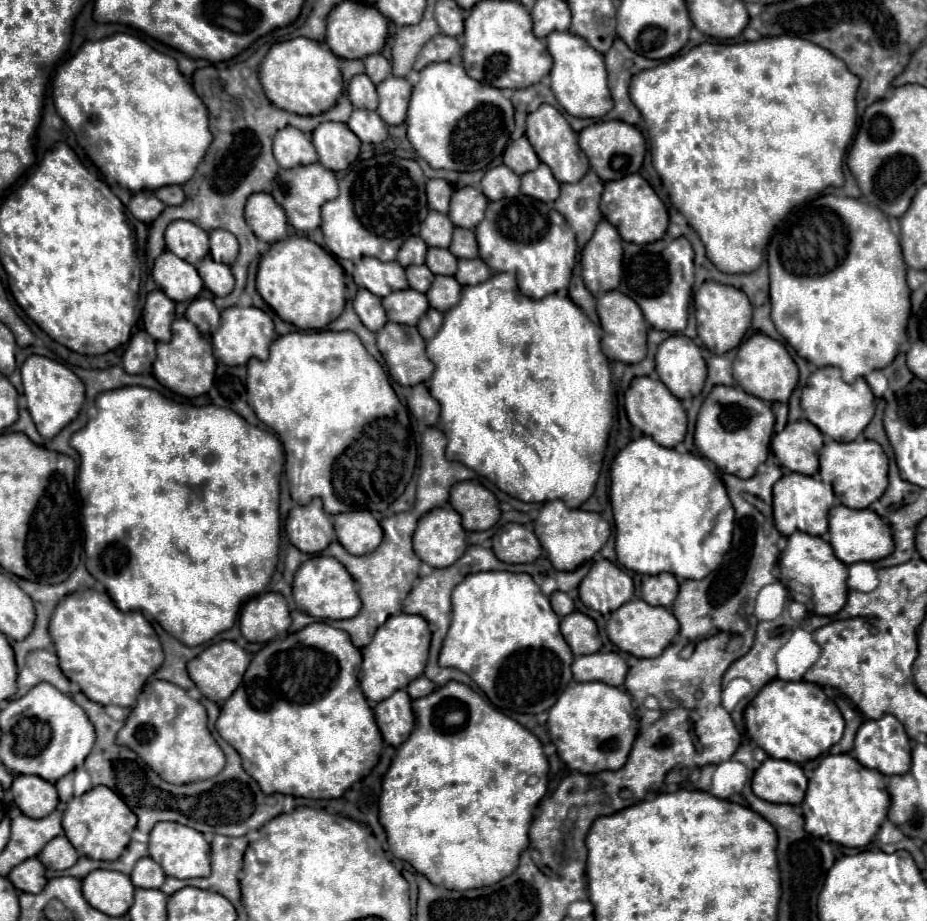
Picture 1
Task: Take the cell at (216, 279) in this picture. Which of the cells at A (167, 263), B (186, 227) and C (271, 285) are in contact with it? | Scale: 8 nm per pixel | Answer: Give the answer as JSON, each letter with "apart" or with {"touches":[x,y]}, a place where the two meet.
{"A":{"touches":[198,275]},"B":{"touches":[201,259]},"C":"apart"}

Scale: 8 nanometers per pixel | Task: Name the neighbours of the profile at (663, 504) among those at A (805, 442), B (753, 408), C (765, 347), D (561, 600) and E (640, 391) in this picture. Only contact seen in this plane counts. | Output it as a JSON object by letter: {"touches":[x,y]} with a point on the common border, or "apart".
{"A":"apart","B":{"touches":[708,459]},"C":"apart","D":"apart","E":{"touches":[658,443]}}

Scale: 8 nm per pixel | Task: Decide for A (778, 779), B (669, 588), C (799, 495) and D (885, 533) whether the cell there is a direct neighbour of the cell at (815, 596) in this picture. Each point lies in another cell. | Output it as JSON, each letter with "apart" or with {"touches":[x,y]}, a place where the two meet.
{"A":"apart","B":"apart","C":{"touches":[806,532]},"D":{"touches":[835,553]}}

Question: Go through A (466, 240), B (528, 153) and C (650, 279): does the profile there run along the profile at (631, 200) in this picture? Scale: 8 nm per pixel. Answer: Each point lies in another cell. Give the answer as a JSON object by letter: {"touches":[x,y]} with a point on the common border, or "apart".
{"A":"apart","B":"apart","C":{"touches":[645,243]}}

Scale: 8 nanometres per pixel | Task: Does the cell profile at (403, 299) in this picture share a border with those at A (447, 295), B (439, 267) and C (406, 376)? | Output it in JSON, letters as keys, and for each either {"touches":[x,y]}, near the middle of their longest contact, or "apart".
{"A":{"touches":[427,300]},"B":"apart","C":{"touches":[402,324]}}

